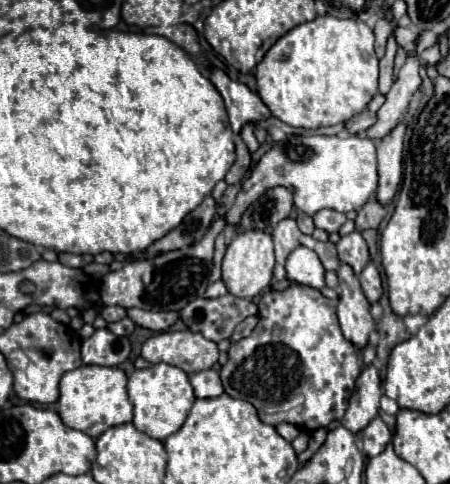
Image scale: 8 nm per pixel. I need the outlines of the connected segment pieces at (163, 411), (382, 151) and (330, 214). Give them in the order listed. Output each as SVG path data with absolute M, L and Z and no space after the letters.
M154 364L144 370L134 370L134 374L128 378L128 396L134 406L132 424L156 440L166 440L170 434L180 430L192 402L196 400L188 374L170 364Z
M398 124L392 134L376 144L378 150L378 190L376 200L386 206L400 184L402 178L402 138L404 138L404 124Z
M318 210L314 214L314 226L320 230L326 230L328 234L338 232L344 222L346 222L346 214L336 210Z

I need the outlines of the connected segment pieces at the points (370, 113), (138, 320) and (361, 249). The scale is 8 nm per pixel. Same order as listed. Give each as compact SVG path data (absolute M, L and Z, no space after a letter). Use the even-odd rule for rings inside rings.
M376 94L376 96L372 98L372 102L366 106L364 112L356 114L354 118L350 118L350 120L346 122L346 130L348 130L350 134L364 134L364 132L376 122L376 112L380 110L380 106L382 106L384 102L386 102L386 96L384 96L384 94Z
M130 308L128 318L142 328L154 332L166 332L178 320L178 312L148 312L140 308Z
M352 232L348 236L342 236L340 242L336 244L336 248L338 248L340 264L352 266L352 270L356 274L360 274L364 270L364 266L370 262L368 246L366 246L366 242L364 242L360 232Z

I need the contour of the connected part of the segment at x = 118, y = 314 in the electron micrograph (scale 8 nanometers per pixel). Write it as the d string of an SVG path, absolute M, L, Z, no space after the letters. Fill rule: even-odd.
M104 306L104 308L100 310L100 316L110 324L110 322L122 320L122 318L126 316L126 310L120 308L120 306Z

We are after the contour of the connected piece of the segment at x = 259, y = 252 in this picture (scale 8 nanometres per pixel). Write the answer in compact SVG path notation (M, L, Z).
M248 230L232 238L222 262L222 280L230 294L252 300L254 296L262 294L270 286L272 270L274 270L274 246L270 234L262 230Z

